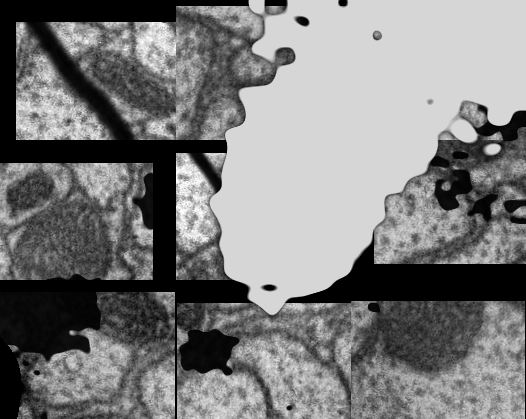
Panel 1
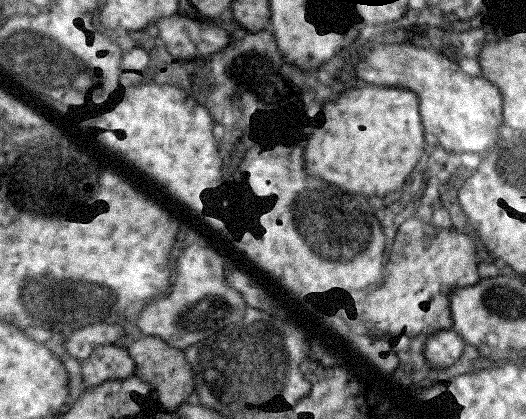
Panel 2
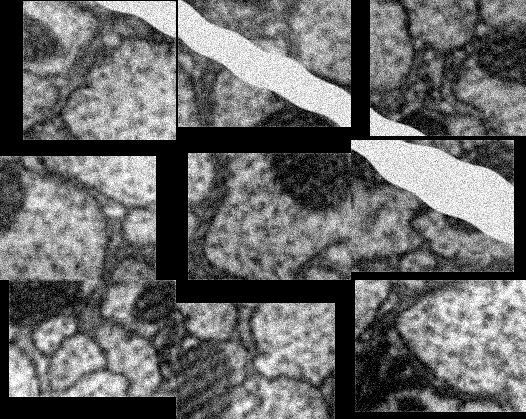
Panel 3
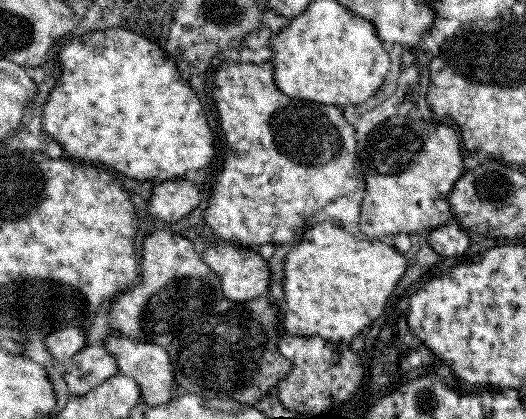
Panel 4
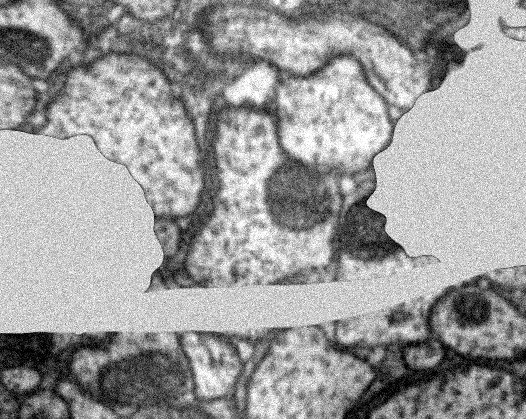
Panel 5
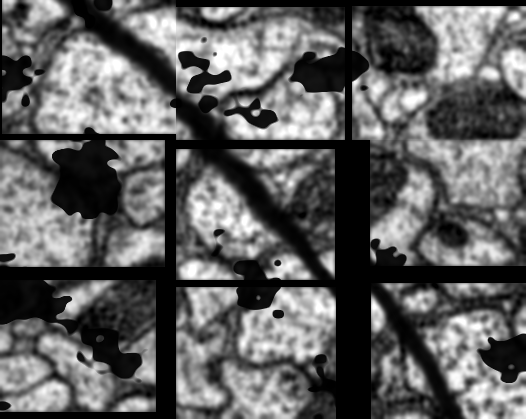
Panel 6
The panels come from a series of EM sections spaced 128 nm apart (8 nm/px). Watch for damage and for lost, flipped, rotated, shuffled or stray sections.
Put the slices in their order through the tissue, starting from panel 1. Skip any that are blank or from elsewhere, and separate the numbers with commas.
1, 2, 3, 4, 5, 6

